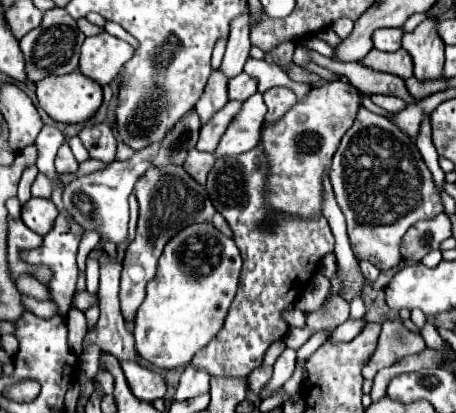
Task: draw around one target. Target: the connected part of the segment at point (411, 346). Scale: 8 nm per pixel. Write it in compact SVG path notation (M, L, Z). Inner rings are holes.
M383 321L379 345L369 359L367 367L363 367L363 377L373 379L375 373L383 367L397 363L407 355L421 353L425 349L425 341L419 333L409 331L401 321Z

